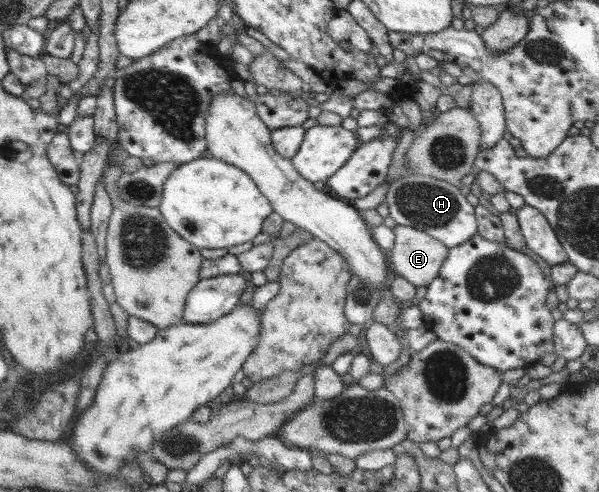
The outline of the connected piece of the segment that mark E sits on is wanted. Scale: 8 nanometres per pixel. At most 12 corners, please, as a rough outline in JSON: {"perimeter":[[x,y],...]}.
{"perimeter":[[396,225],[392,270],[416,287],[438,276],[449,247]]}

